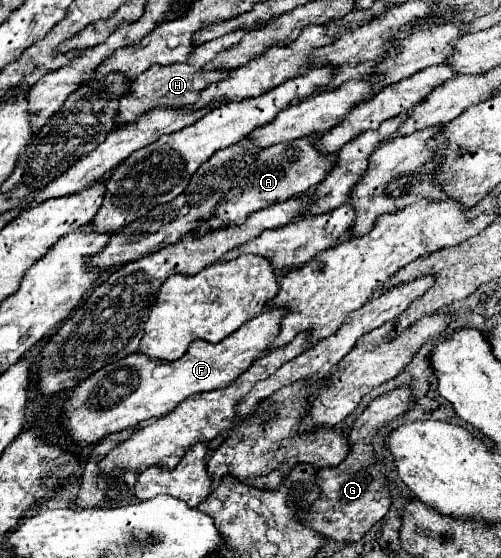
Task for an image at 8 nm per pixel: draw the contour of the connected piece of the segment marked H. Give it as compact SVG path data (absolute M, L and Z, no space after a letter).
M238 29L236 33L228 33L220 39L214 39L214 41L208 41L200 47L196 47L192 51L192 57L188 57L188 61L182 61L182 63L176 63L176 65L152 65L148 71L140 73L140 77L136 77L132 83L130 83L130 89L124 93L124 97L120 99L118 107L120 107L120 113L116 115L116 127L122 127L122 125L130 125L130 123L136 123L144 113L156 109L158 105L163 106L185 106L191 107L198 101L200 97L200 89L204 89L206 85L210 85L212 81L216 79L222 79L222 75L226 75L228 71L212 71L212 73L204 73L202 67L216 57L216 53L220 51L226 51L232 43L238 43L242 39L246 31L244 29Z

